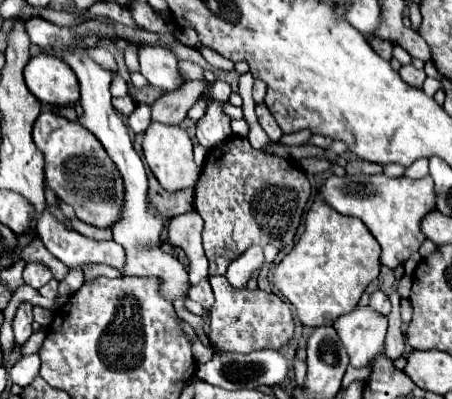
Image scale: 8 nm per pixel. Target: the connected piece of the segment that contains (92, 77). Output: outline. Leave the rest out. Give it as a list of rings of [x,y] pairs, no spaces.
[[[32,17],[26,21],[26,33],[30,37],[30,41],[34,45],[40,45],[40,47],[54,47],[56,49],[56,55],[62,57],[70,67],[72,71],[76,73],[78,81],[80,81],[80,105],[84,109],[84,113],[80,115],[80,123],[82,127],[86,127],[106,149],[108,157],[116,163],[120,175],[122,175],[122,181],[124,181],[124,203],[122,203],[122,211],[120,211],[120,217],[118,221],[112,225],[112,233],[114,233],[114,241],[118,241],[124,251],[126,251],[126,263],[124,263],[124,269],[118,271],[112,267],[104,264],[87,264],[83,266],[85,283],[92,281],[100,276],[108,278],[115,278],[122,276],[141,276],[141,277],[158,277],[162,279],[162,291],[164,291],[164,297],[168,301],[174,301],[178,295],[186,293],[190,283],[188,283],[188,273],[186,269],[182,267],[182,263],[162,251],[160,247],[160,233],[164,229],[164,221],[158,213],[152,211],[150,203],[148,203],[148,177],[146,177],[146,169],[144,169],[144,163],[140,161],[138,153],[134,151],[132,147],[132,141],[130,141],[130,135],[128,135],[128,127],[124,125],[124,121],[120,119],[120,115],[116,113],[116,109],[112,107],[112,95],[110,95],[110,81],[112,81],[112,71],[102,69],[98,63],[94,63],[88,55],[82,53],[80,47],[74,47],[74,31],[68,29],[68,27],[58,27],[58,25],[52,25],[50,21],[44,21],[40,17]]]

